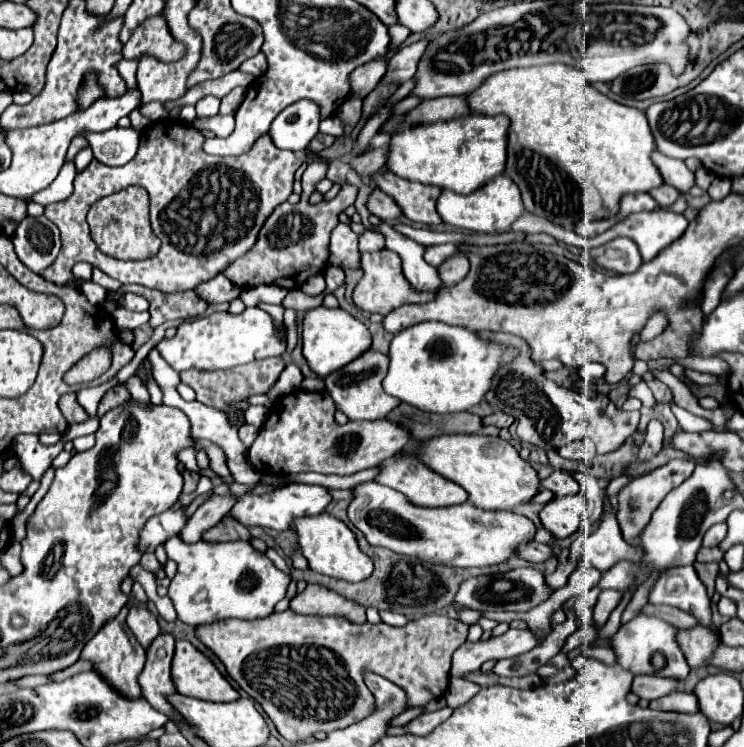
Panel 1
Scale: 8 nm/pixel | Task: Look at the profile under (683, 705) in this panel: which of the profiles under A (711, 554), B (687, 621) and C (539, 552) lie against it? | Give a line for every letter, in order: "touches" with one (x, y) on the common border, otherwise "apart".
A: apart
B: apart
C: apart

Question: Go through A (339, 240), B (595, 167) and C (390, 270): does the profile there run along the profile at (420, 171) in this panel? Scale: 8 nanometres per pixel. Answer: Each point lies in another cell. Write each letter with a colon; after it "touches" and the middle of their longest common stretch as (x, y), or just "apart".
A: apart
B: touches (507, 134)
C: apart

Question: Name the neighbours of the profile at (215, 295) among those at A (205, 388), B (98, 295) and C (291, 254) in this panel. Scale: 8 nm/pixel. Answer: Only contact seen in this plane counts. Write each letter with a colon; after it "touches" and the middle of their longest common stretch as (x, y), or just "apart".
A: apart
B: apart
C: touches (231, 281)

